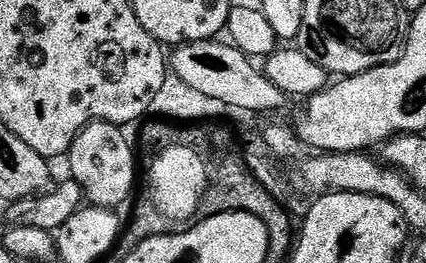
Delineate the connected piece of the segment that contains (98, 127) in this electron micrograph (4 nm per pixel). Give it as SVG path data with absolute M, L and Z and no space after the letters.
M91 122L68 149L66 163L72 169L71 181L82 187L85 199L93 206L120 208L128 197L128 201L133 197L137 189L136 158L124 133L121 127L109 122Z

